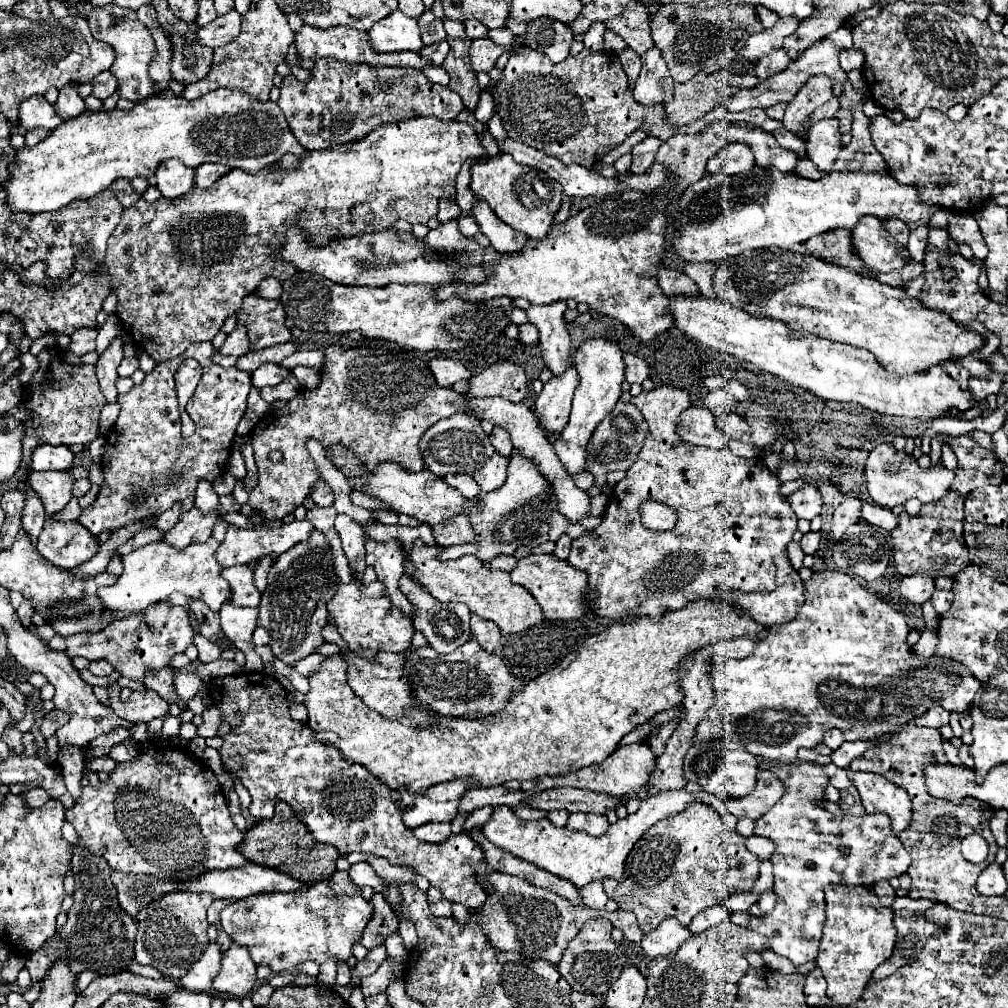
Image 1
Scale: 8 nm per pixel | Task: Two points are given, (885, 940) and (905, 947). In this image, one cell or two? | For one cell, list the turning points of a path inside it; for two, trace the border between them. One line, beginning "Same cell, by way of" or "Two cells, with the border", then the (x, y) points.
Two cells, with the border (872, 980), (873, 971), (891, 957), (895, 948), (897, 932), (893, 923), (894, 912)

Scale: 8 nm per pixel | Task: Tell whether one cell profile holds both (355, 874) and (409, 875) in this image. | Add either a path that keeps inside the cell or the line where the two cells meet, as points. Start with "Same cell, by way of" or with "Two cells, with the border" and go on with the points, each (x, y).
Two cells, with the border (352, 866), (357, 863), (369, 863), (370, 866), (375, 870), (375, 873), (385, 882), (386, 894)

